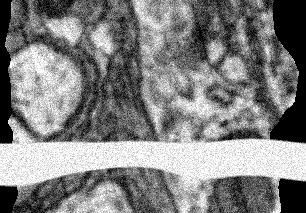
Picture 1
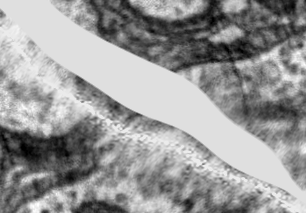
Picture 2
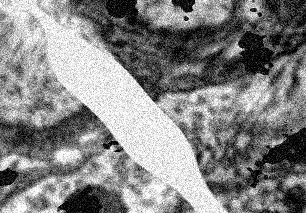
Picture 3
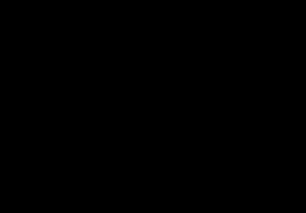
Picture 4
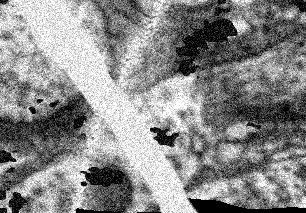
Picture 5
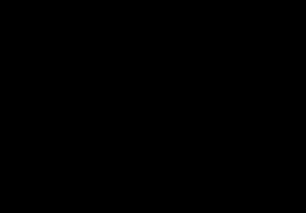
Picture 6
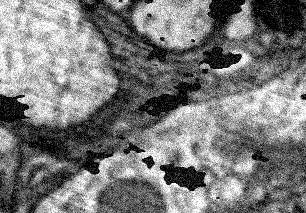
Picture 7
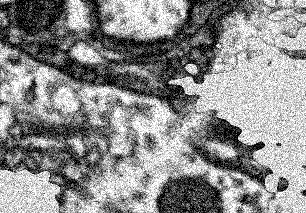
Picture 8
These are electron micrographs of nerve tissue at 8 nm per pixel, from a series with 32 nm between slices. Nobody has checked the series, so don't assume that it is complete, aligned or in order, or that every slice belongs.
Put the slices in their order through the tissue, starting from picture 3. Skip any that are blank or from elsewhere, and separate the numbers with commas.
3, 8, 2, 5, 7, 1

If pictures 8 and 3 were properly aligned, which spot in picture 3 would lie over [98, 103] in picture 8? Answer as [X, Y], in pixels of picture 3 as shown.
[221, 102]

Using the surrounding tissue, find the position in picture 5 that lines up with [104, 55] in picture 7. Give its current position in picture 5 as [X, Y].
[100, 30]

